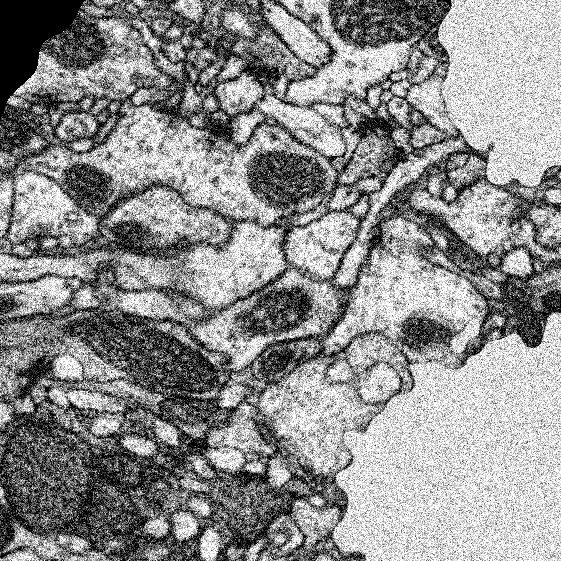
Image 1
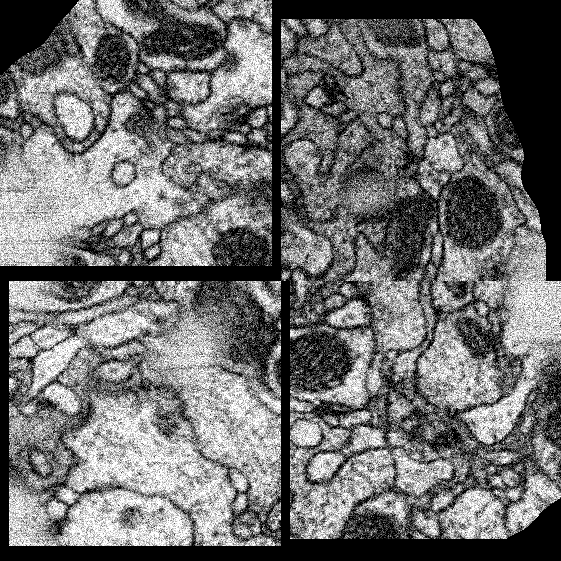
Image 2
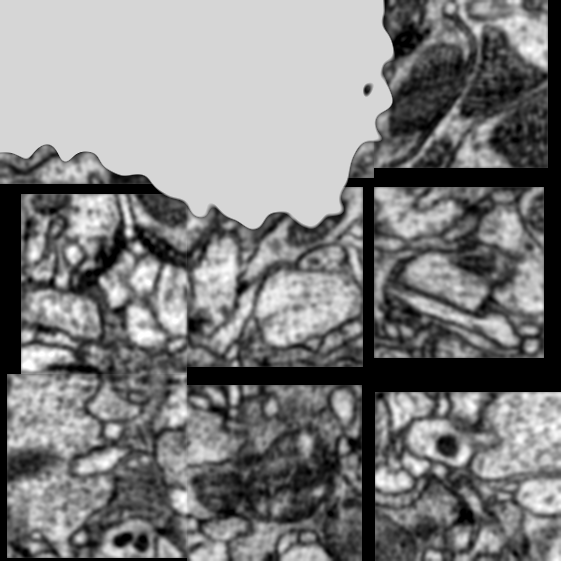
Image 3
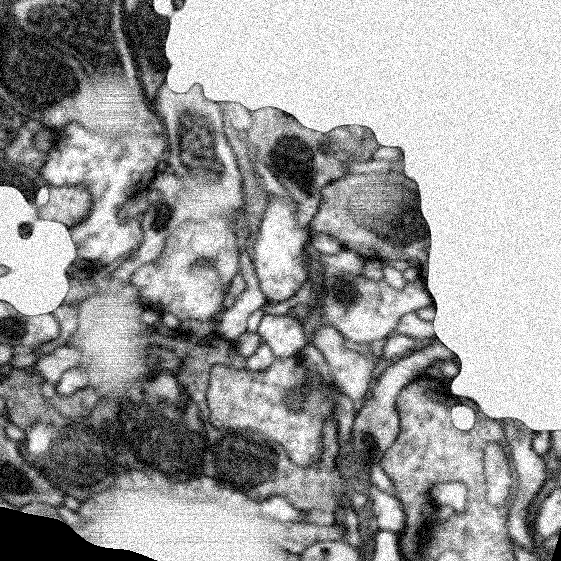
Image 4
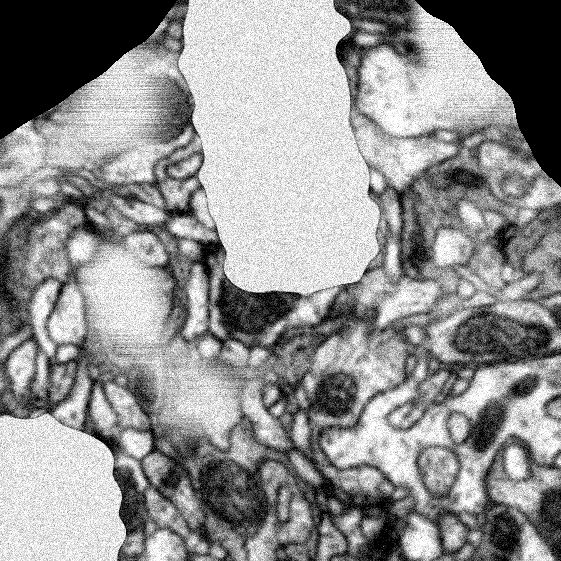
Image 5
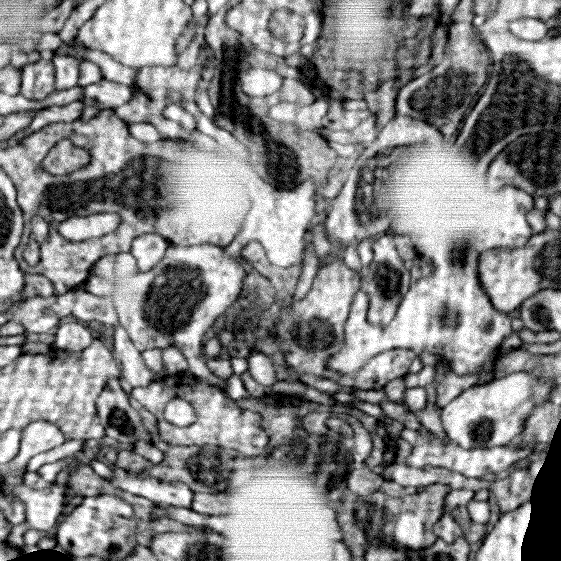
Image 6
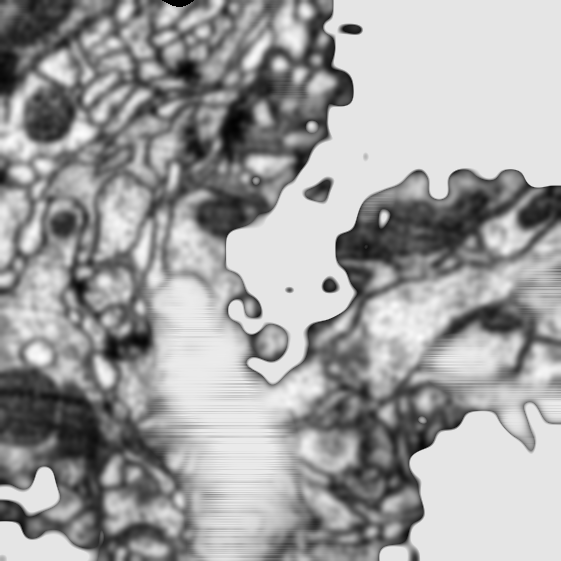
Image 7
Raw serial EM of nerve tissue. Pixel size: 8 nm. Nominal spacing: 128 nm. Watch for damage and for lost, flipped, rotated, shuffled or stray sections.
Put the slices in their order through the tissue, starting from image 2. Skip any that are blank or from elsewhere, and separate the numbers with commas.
2, 5, 6, 4, 3, 7, 1

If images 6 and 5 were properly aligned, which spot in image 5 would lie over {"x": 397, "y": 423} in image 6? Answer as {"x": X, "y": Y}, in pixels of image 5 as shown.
{"x": 336, "y": 545}

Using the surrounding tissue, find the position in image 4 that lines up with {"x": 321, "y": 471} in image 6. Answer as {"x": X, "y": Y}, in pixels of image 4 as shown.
{"x": 149, "y": 424}

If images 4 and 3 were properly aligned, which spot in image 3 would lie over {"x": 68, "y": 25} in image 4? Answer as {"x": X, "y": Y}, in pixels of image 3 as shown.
{"x": 516, "y": 84}

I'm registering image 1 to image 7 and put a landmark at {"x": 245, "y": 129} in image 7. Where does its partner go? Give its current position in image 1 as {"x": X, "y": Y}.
{"x": 243, "y": 511}

